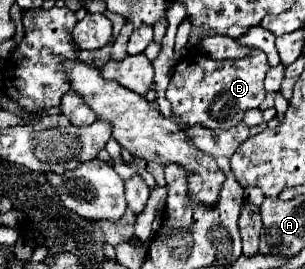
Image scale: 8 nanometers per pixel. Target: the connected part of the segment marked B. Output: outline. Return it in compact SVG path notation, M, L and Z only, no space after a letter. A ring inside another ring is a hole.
M262 50L242 60L212 60L192 58L182 60L174 66L166 98L170 100L172 114L180 118L184 126L202 126L210 130L228 130L244 120L246 110L260 108L264 102L264 76L268 72L268 60ZM194 60L194 62L192 62Z

